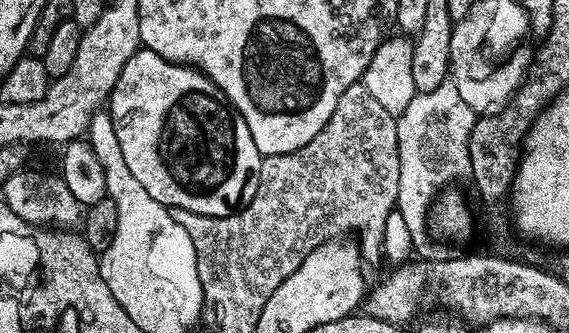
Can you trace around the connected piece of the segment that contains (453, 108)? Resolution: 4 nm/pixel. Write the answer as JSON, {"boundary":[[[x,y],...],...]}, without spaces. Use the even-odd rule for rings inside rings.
{"boundary":[[[447,78],[437,89],[416,93],[407,108],[397,118],[396,136],[399,144],[399,193],[397,194],[397,215],[402,228],[409,233],[413,247],[422,260],[430,263],[447,261],[451,257],[450,244],[434,237],[429,232],[428,214],[434,199],[461,175],[466,176],[470,167],[470,133],[477,120],[477,113],[471,109],[459,94],[452,78]]]}

